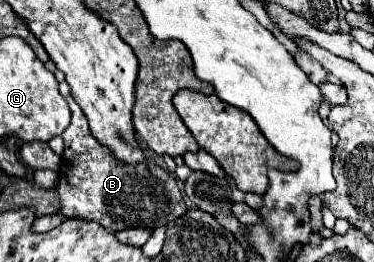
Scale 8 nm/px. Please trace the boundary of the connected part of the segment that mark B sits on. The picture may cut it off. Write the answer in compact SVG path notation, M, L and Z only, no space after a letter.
M71 96L67 98L67 104L73 116L71 124L61 134L65 142L65 152L57 184L57 192L63 204L63 216L93 220L103 228L117 232L137 226L153 230L157 226L167 226L171 220L177 220L185 214L185 200L171 172L161 168L151 158L145 158L143 162L137 162L133 166L117 160L109 148L93 138L79 104Z

